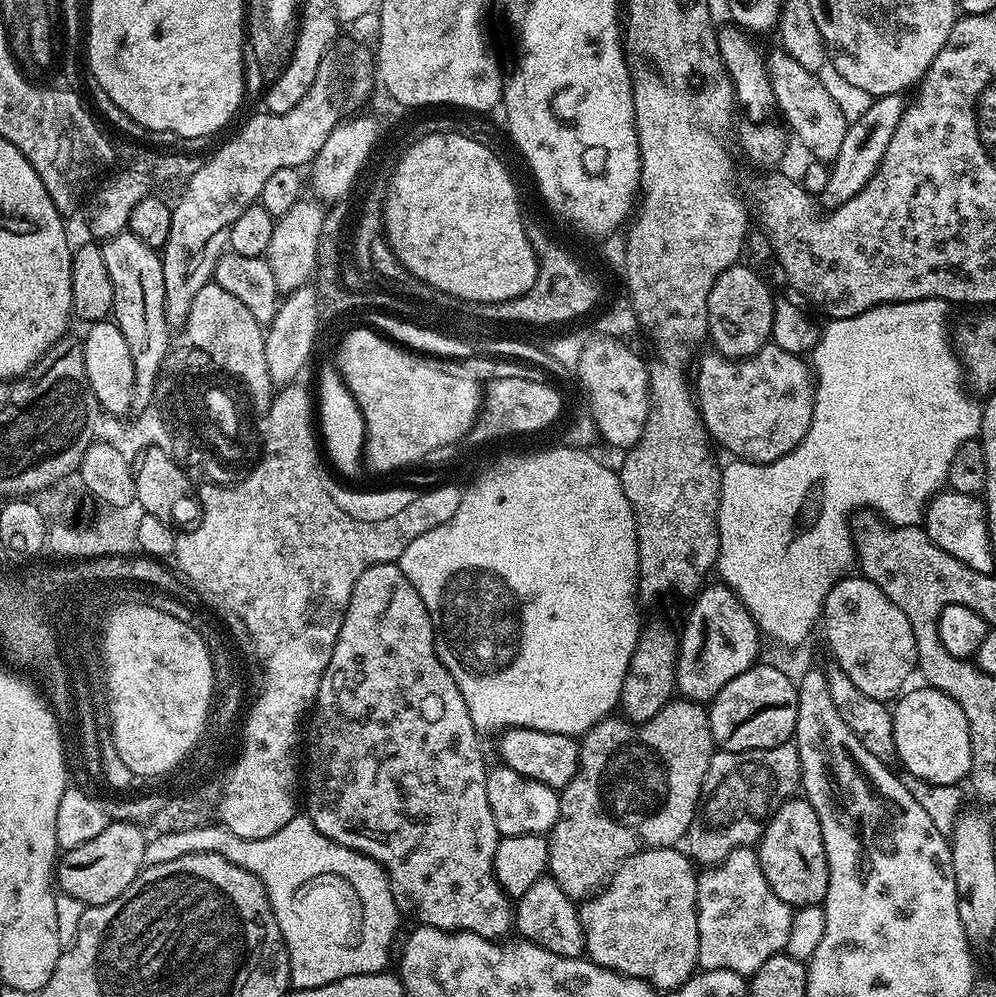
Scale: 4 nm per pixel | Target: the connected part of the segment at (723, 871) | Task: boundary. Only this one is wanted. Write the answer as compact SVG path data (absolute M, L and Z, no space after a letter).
M752 848L731 852L722 864L701 871L696 878L698 958L704 970L734 970L751 978L766 958L785 951L794 910L766 882L760 857Z

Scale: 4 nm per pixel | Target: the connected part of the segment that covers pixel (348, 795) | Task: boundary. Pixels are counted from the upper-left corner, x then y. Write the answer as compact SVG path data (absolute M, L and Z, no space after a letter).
M399 563L370 566L362 574L362 578L354 582L348 608L344 611L342 630L338 630L338 642L334 642L334 654L330 654L330 662L322 674L322 686L318 686L318 694L306 724L306 740L307 736L308 769L305 767L302 772L302 792L303 795L304 792L308 795L306 814L314 822L314 826L318 826L322 834L326 834L326 838L353 848L355 852L366 854L383 866L388 875L390 890L394 894L394 902L407 919L409 916L416 920L412 922L426 928L437 928L443 932L473 932L495 941L504 938L508 931L513 931L514 904L504 893L504 888L494 874L494 854L498 850L501 835L498 826L494 826L494 814L486 798L486 778L490 768L489 765L484 765L484 752L480 749L482 736L470 718L470 710L454 678L438 658L430 614L418 590L414 590L410 578L406 578Z

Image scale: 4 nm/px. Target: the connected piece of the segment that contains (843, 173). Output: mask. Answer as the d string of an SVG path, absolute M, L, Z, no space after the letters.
M898 92L877 96L864 108L857 121L849 123L846 138L842 138L842 146L838 146L838 154L828 169L826 190L822 190L818 197L825 209L831 210L842 206L842 202L850 202L850 198L854 198L854 194L861 192L866 182L870 182L882 162L882 154L886 154L886 146L890 146L890 138L894 138L894 130L898 130L898 122L904 117L904 99Z

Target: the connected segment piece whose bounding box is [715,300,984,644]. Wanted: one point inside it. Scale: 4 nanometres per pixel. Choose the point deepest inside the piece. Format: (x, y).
(889, 411)

